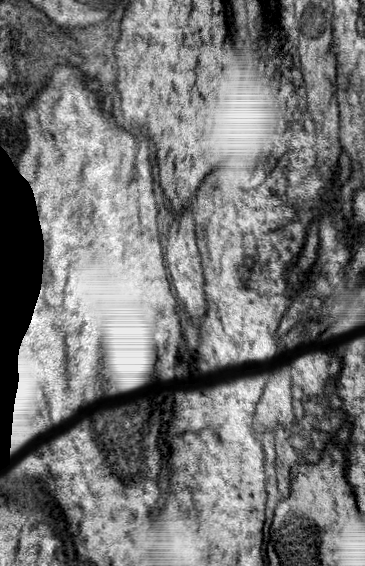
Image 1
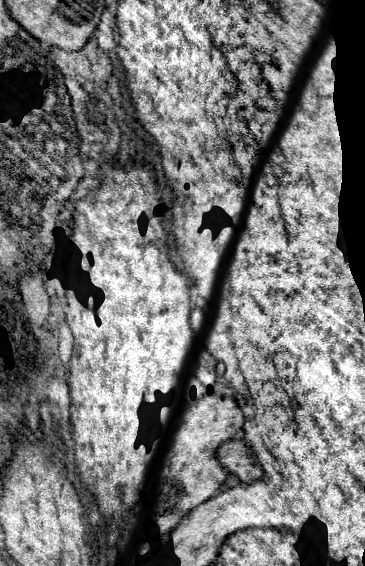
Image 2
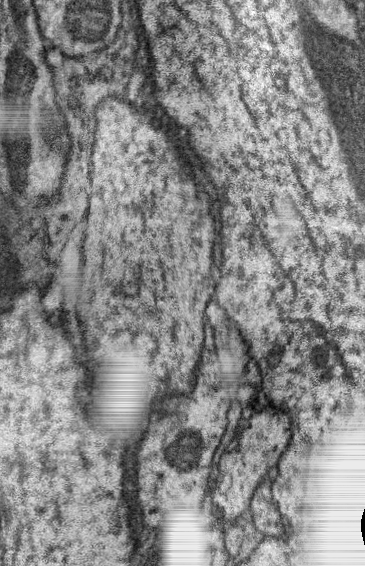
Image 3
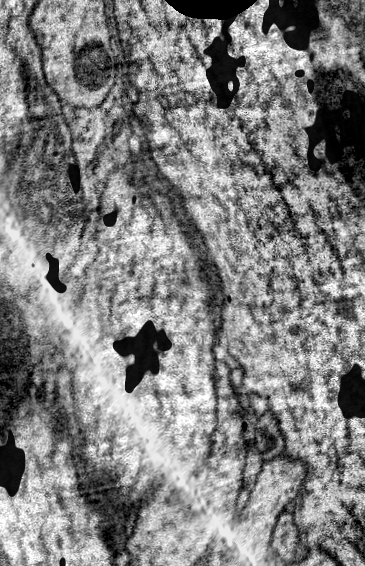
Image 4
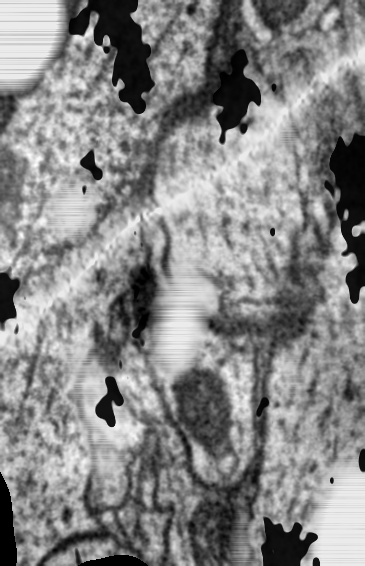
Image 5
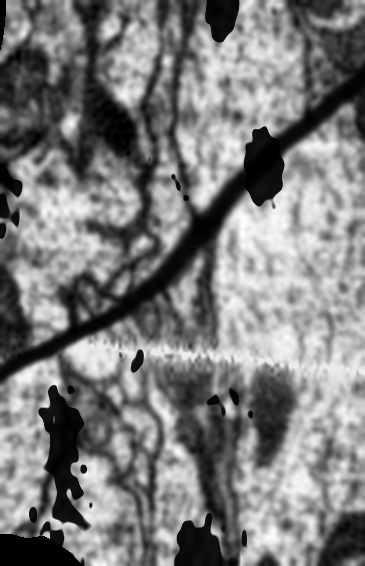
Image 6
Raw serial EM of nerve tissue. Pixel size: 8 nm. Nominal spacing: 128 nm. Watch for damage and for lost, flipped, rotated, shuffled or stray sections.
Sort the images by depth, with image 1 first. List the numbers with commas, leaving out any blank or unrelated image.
1, 6, 5, 3, 4, 2

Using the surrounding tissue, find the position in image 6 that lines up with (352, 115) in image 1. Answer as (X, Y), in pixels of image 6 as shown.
(49, 93)

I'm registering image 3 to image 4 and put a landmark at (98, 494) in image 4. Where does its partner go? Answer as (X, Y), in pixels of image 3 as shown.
(98, 452)

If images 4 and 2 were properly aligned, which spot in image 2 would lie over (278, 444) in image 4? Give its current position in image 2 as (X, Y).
(214, 371)

